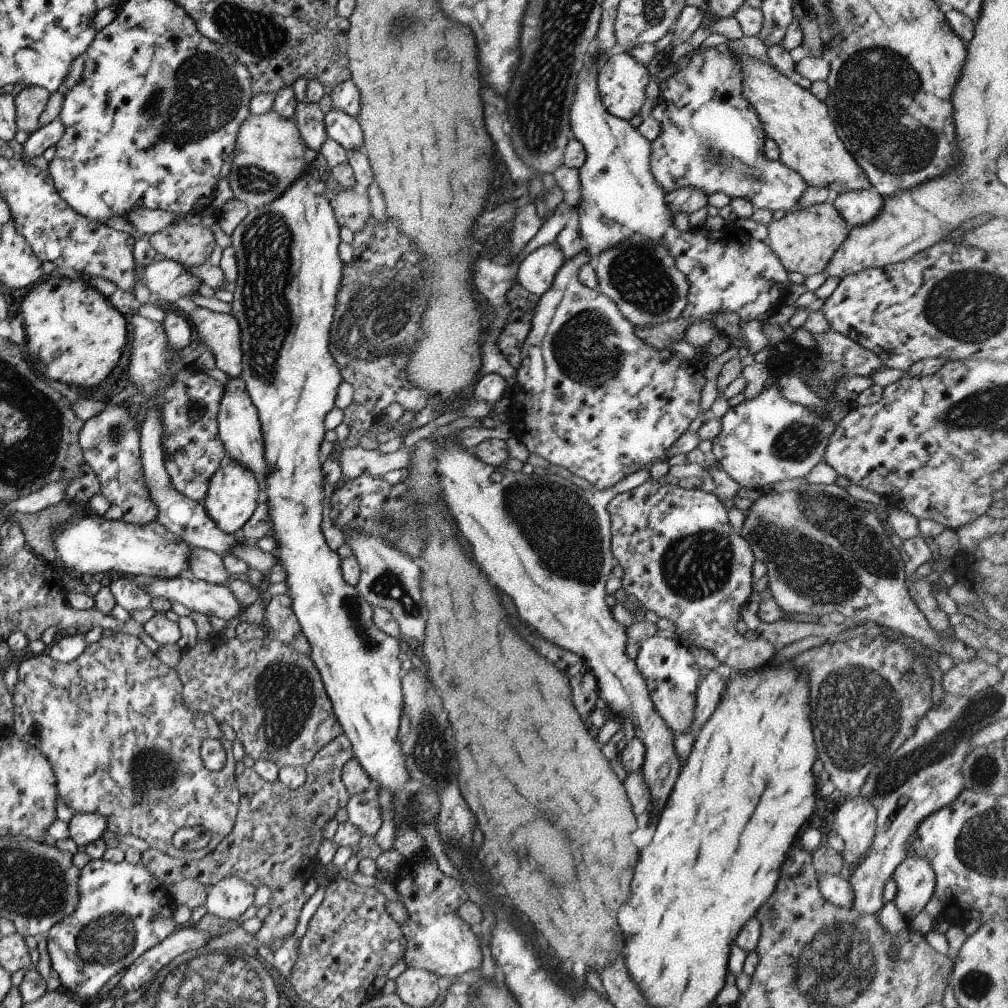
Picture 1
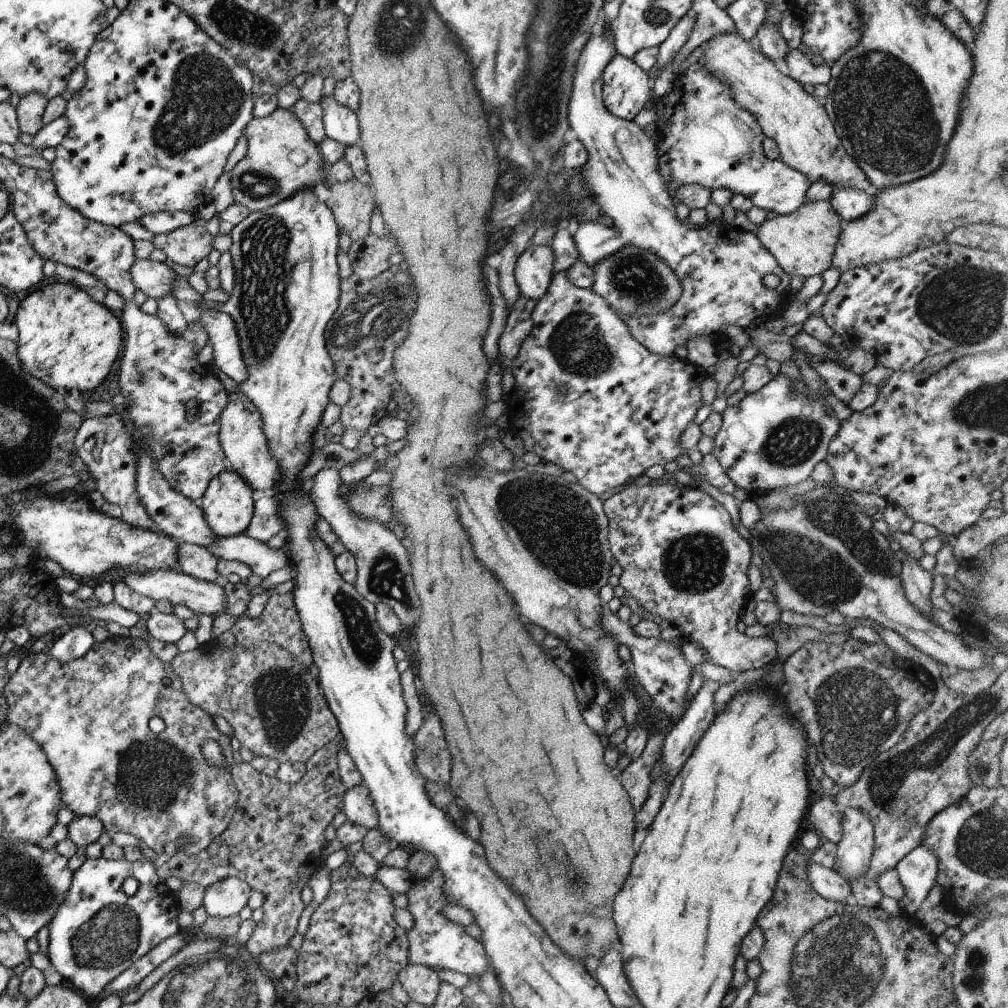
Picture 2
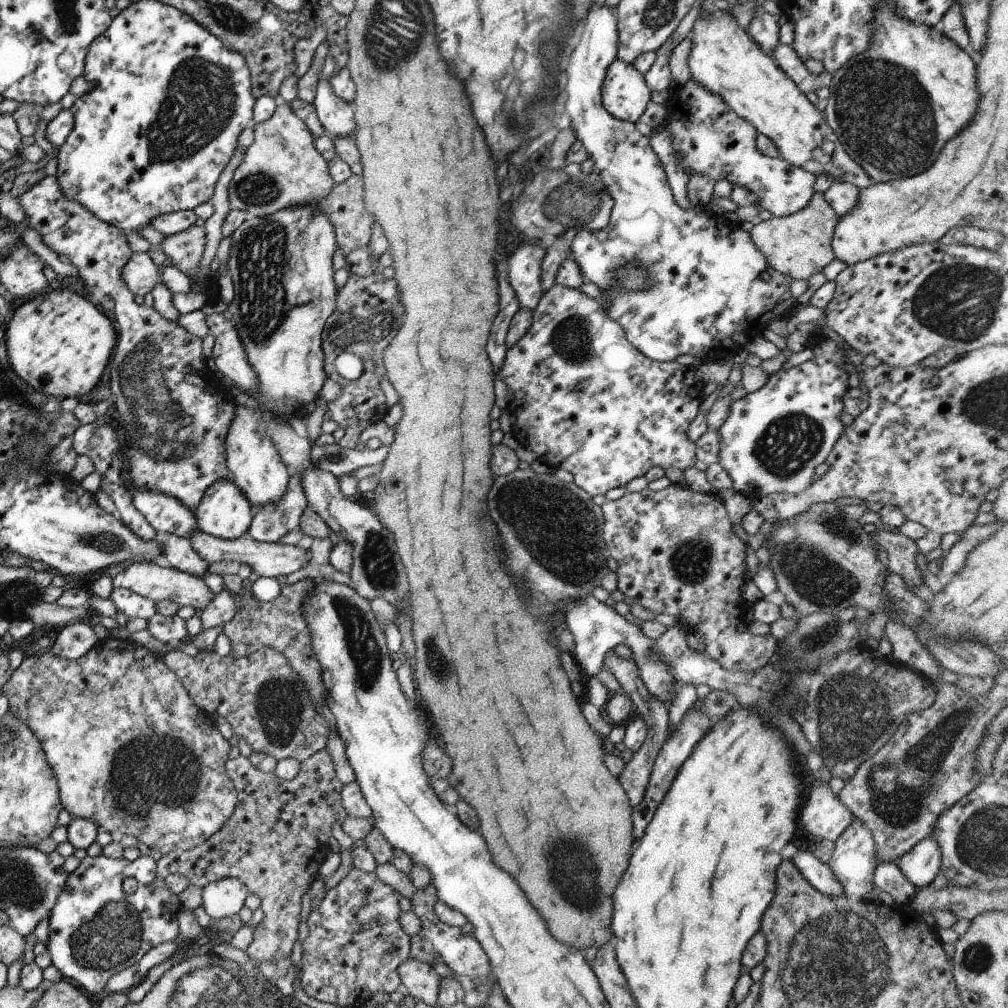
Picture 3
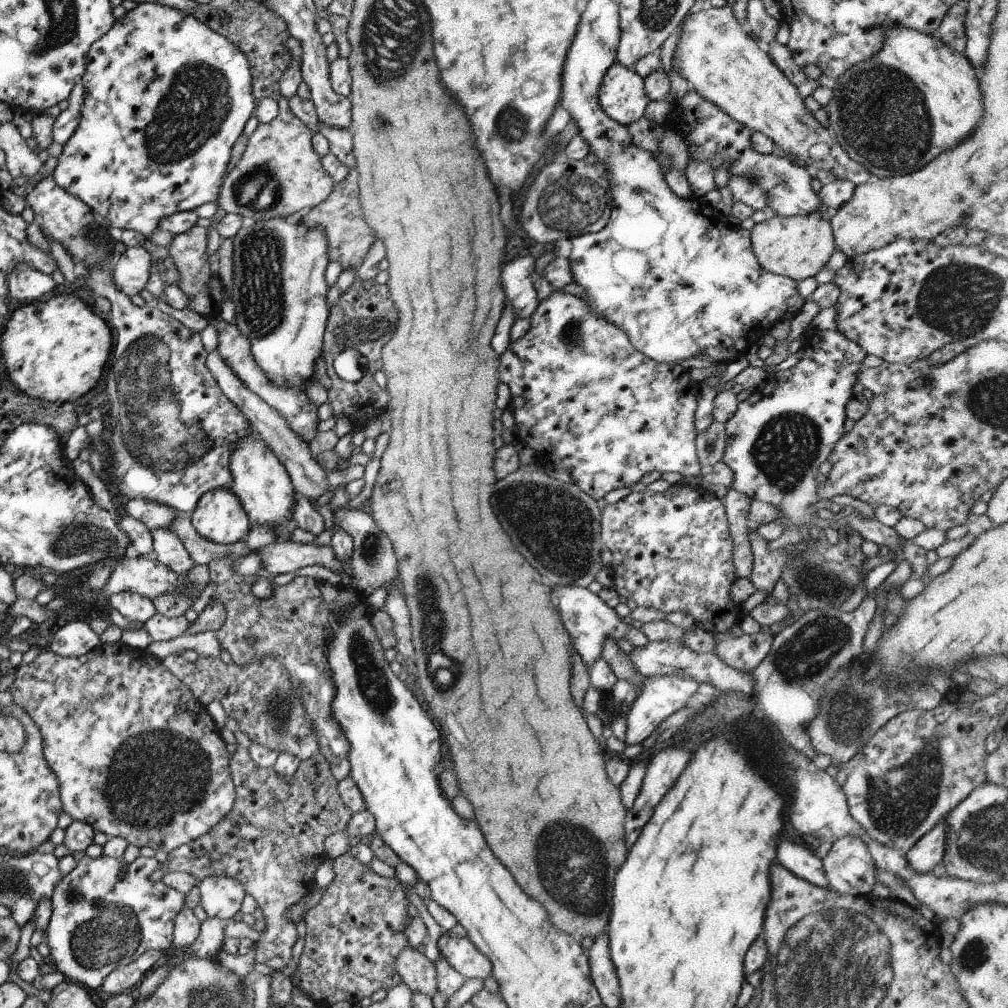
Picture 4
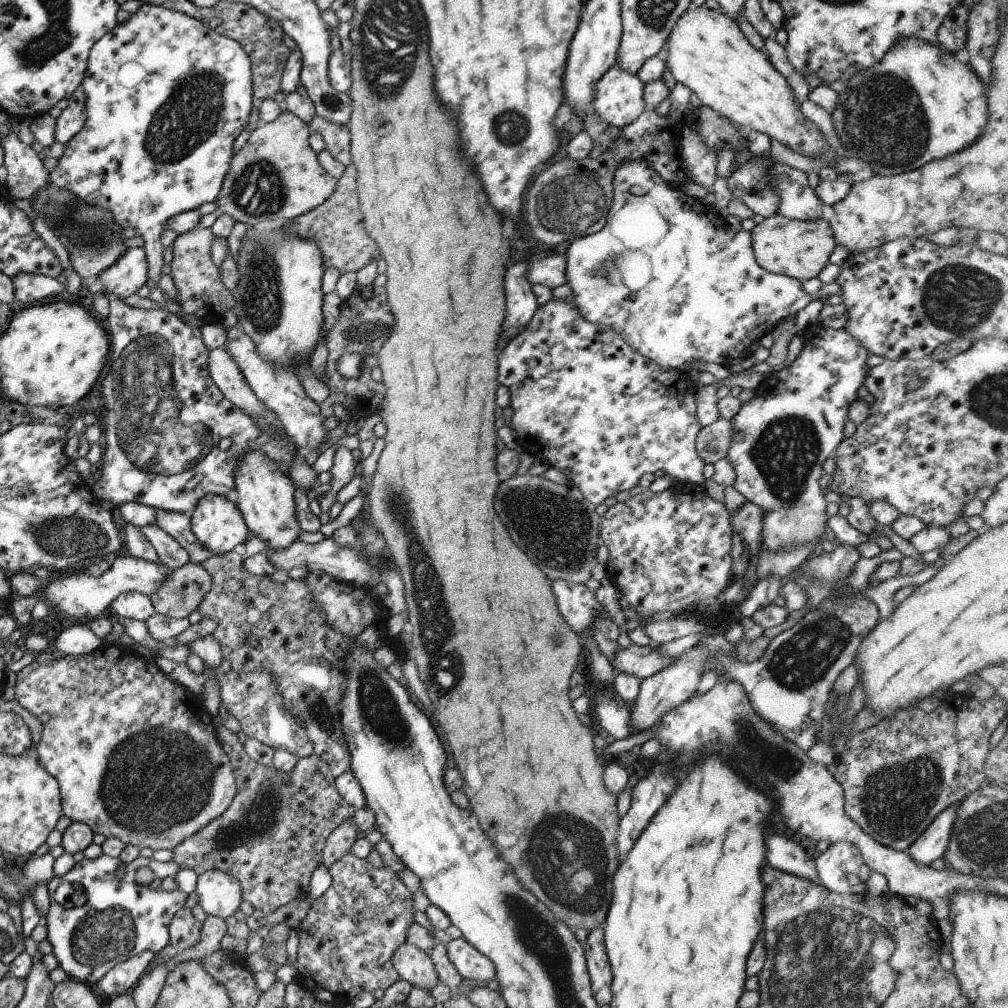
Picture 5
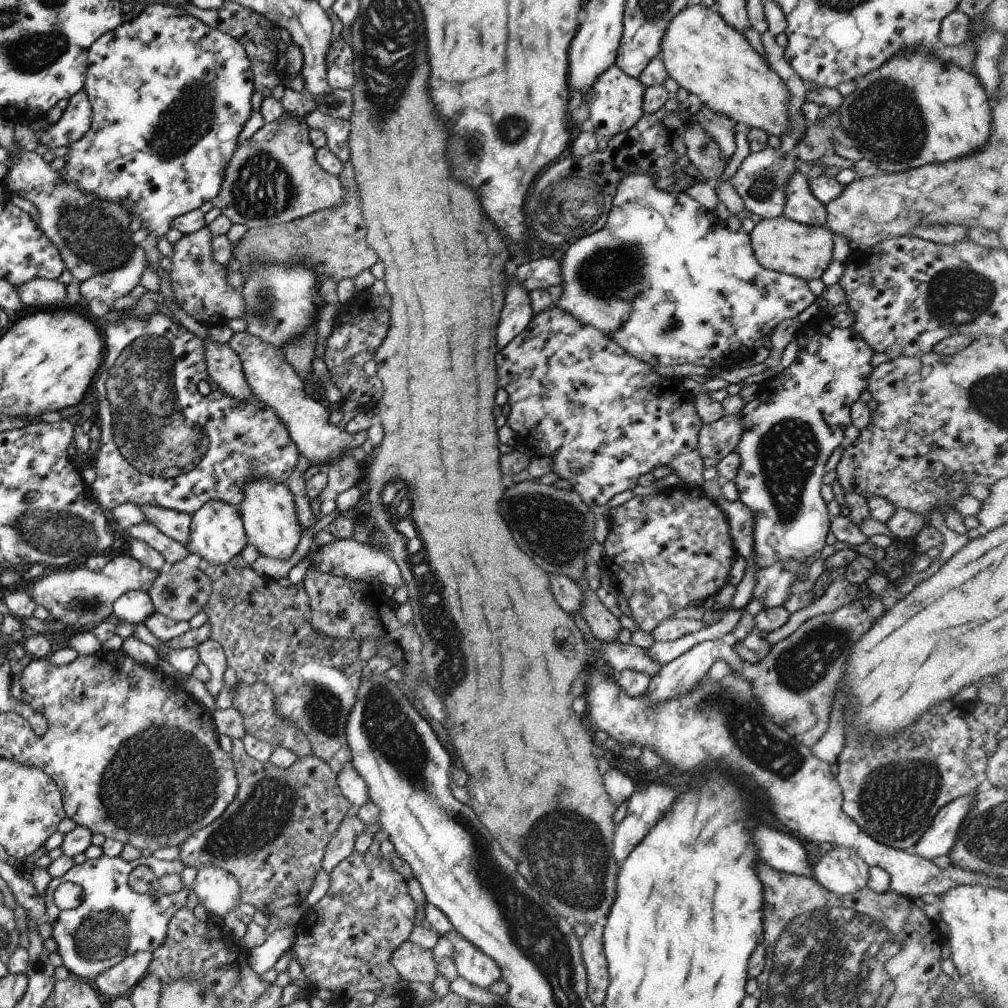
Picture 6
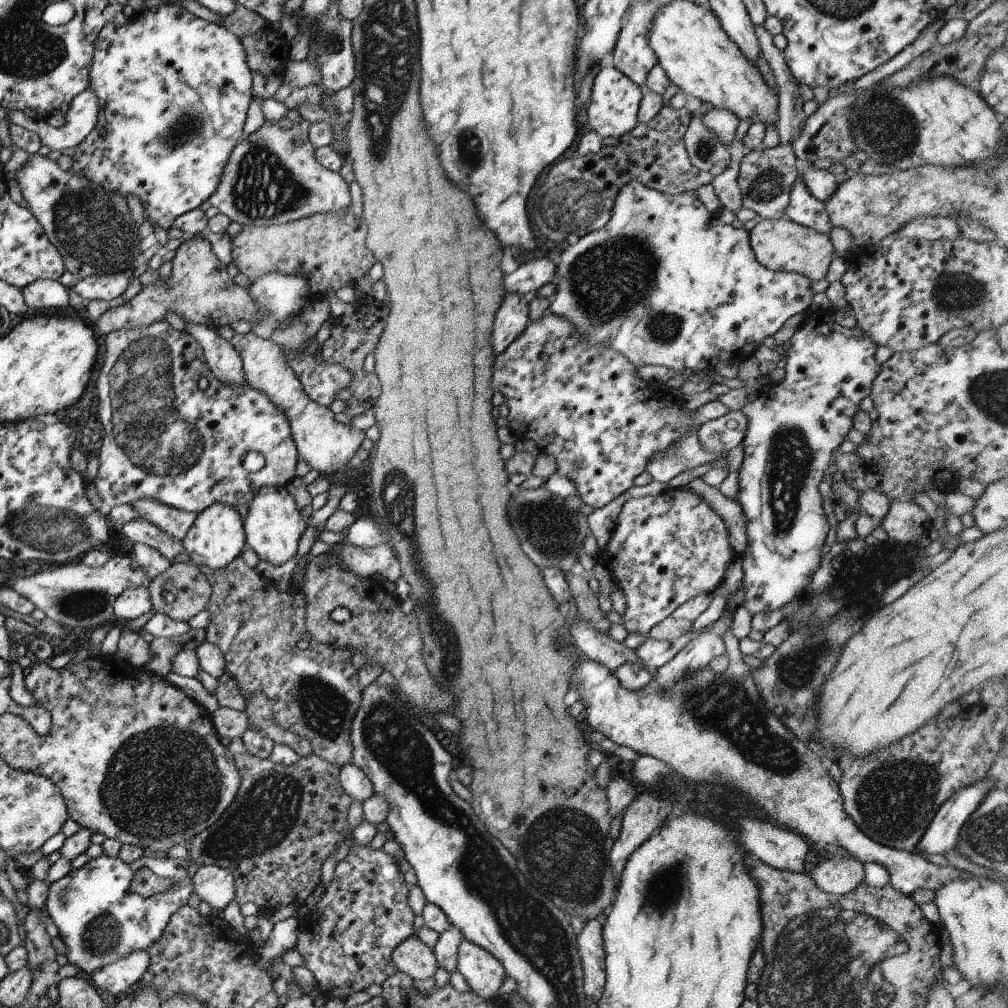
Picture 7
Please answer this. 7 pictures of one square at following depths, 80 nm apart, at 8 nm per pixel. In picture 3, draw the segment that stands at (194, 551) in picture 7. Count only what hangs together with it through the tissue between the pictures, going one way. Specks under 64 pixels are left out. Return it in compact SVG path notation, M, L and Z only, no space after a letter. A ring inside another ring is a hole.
M217 479L209 485L200 501L194 508L194 515L198 524L198 530L215 538L234 539L245 535L249 528L252 513L252 506L243 491L229 479Z

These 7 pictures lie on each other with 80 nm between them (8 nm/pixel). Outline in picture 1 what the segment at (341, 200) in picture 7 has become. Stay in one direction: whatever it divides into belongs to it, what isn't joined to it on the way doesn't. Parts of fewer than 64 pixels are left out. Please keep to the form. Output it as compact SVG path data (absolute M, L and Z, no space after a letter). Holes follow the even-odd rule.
M272 110L247 115L237 129L233 158L226 175L232 195L247 209L263 206L279 197L299 175L307 172L308 164L303 159L306 148L293 120L279 117Z

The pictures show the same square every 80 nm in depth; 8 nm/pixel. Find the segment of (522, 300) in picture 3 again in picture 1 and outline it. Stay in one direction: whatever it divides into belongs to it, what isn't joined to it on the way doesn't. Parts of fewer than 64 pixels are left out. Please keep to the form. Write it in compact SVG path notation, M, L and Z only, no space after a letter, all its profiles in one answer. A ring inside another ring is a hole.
M553 241L523 254L515 271L516 280L528 293L541 296L564 261L559 245Z

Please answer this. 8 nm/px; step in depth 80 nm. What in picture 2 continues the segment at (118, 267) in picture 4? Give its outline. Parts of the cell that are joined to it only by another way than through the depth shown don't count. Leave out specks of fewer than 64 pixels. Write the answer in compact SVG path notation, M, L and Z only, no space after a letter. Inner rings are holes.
M148 258L134 259L130 275L134 288L155 300L171 295L172 284L177 276L167 264L150 261Z

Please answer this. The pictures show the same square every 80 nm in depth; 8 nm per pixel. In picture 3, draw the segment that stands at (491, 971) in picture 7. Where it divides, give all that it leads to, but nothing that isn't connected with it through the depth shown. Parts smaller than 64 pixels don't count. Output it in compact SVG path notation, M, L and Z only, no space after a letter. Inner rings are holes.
M429 882L425 888L415 887L410 898L410 910L415 913L421 928L410 938L409 959L415 959L432 965L435 960L441 960L451 972L459 976L468 976L470 979L484 979L490 972L487 955L473 935L461 933L460 928L443 924L434 913L433 905L439 901L435 887Z

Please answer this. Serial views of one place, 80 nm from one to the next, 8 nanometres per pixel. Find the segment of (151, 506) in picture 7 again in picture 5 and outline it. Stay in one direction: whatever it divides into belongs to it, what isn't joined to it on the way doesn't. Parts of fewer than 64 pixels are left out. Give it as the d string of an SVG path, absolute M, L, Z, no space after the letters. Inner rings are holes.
M158 509L154 523L185 549L189 562L199 564L214 555L210 550L204 549L204 546L195 538L188 514Z

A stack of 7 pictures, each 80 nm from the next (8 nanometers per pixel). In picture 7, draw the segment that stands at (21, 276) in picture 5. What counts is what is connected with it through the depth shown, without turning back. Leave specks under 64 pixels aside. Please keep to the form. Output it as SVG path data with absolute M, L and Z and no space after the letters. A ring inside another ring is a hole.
M37 279L20 288L25 304L39 312L59 312L68 306L68 289L51 279Z

